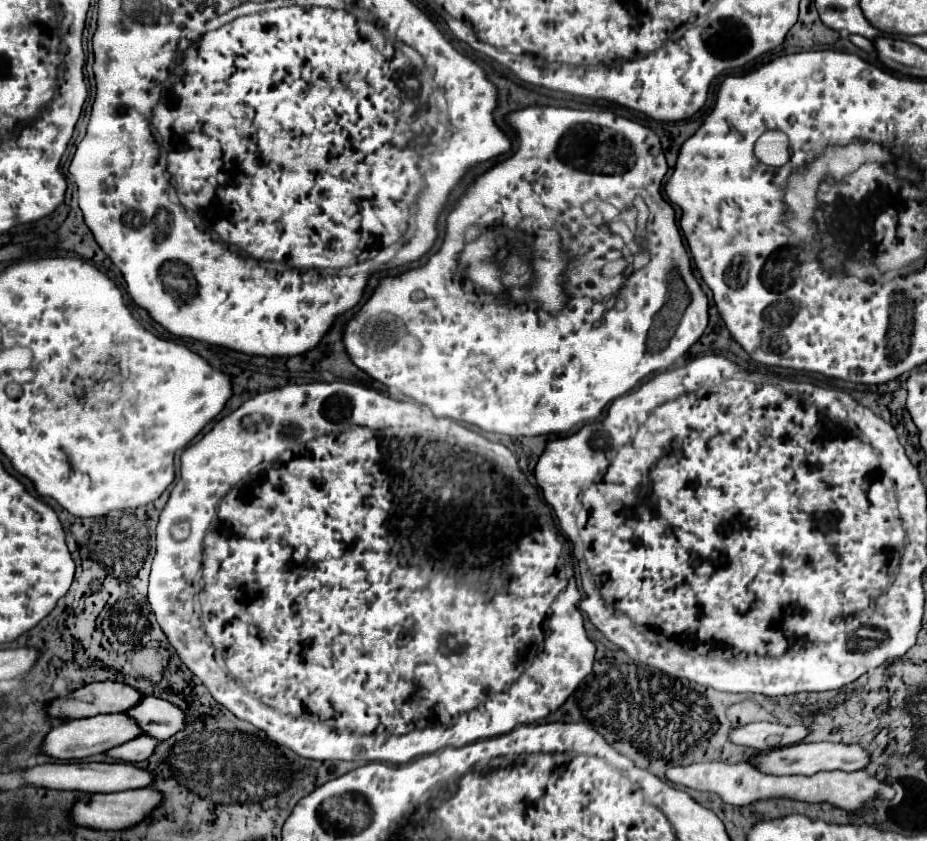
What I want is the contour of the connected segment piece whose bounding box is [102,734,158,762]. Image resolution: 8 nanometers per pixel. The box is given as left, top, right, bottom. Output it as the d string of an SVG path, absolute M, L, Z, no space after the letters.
M138 736L134 740L128 740L126 744L120 744L118 748L112 748L110 752L102 752L106 758L112 760L120 760L120 762L140 762L146 760L146 756L150 756L156 748L158 740L150 738L150 736Z

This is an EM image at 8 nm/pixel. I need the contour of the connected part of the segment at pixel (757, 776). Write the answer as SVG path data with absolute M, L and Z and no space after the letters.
M710 762L710 764L690 764L690 766L676 766L666 772L666 778L674 784L682 784L694 790L706 790L706 792L716 792L726 804L732 806L746 806L762 798L794 798L802 802L832 802L838 808L844 810L856 810L862 808L864 802L870 798L882 796L882 798L892 798L894 790L888 788L886 784L880 784L866 772L818 772L814 776L770 776L762 774L748 762L736 762L736 764L726 764L726 762Z

